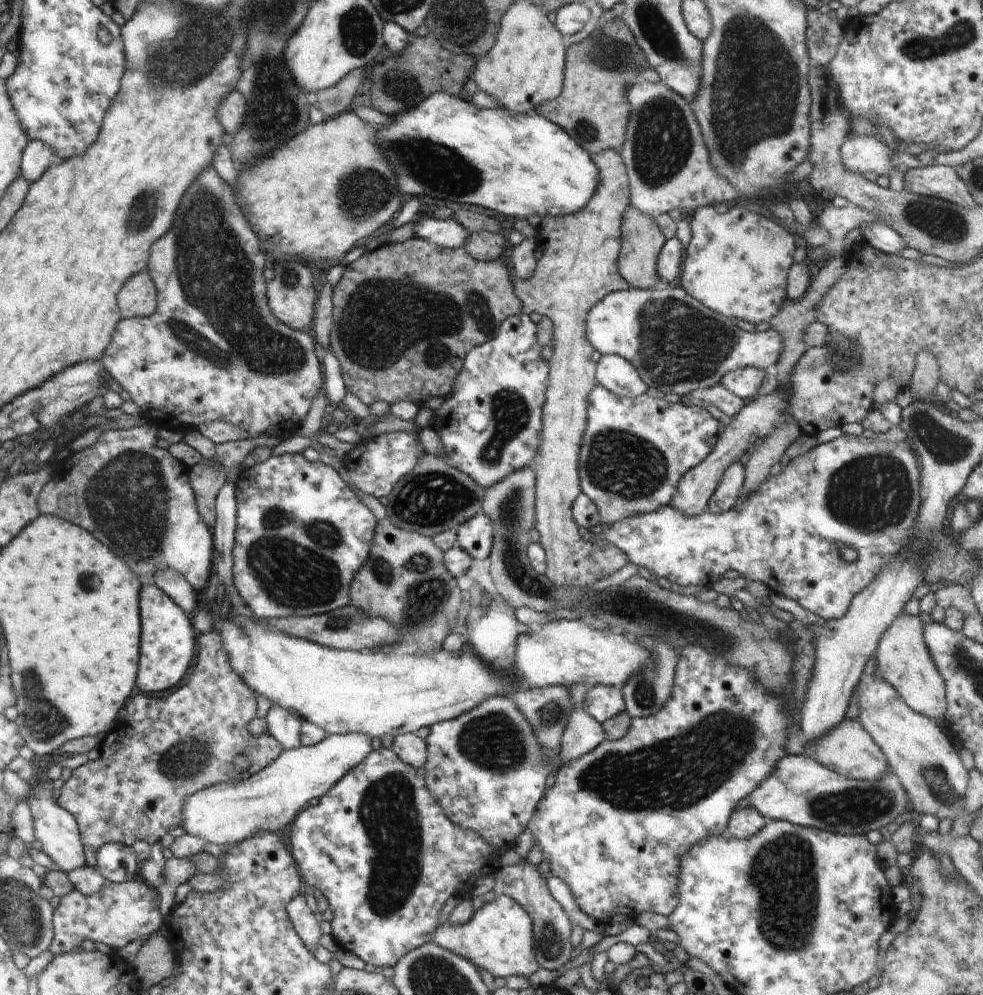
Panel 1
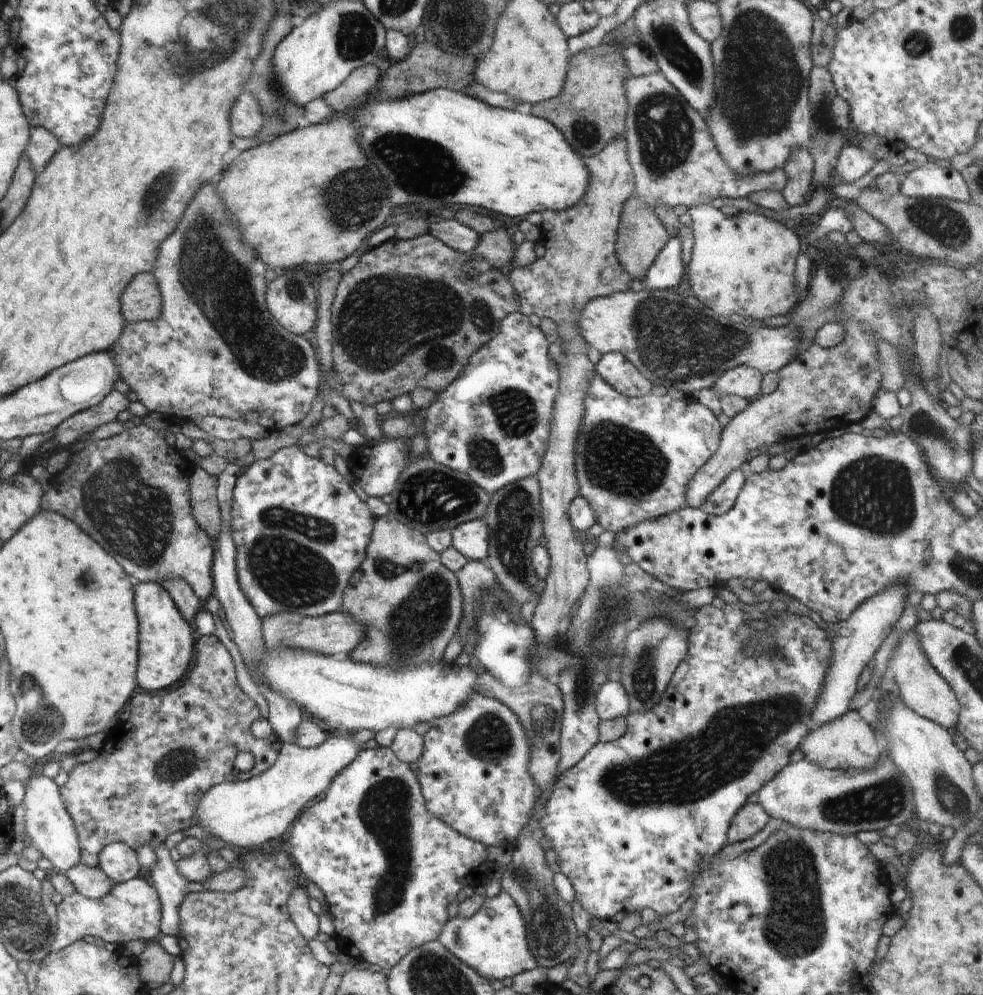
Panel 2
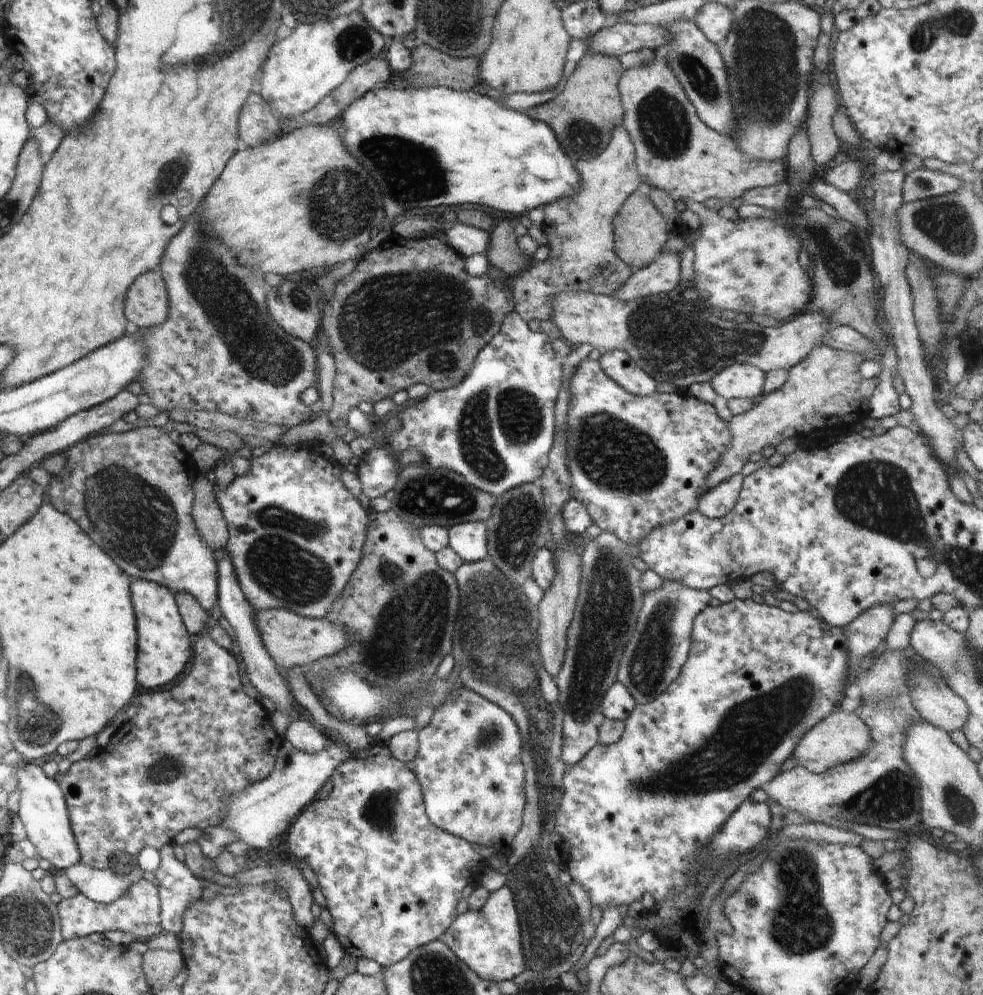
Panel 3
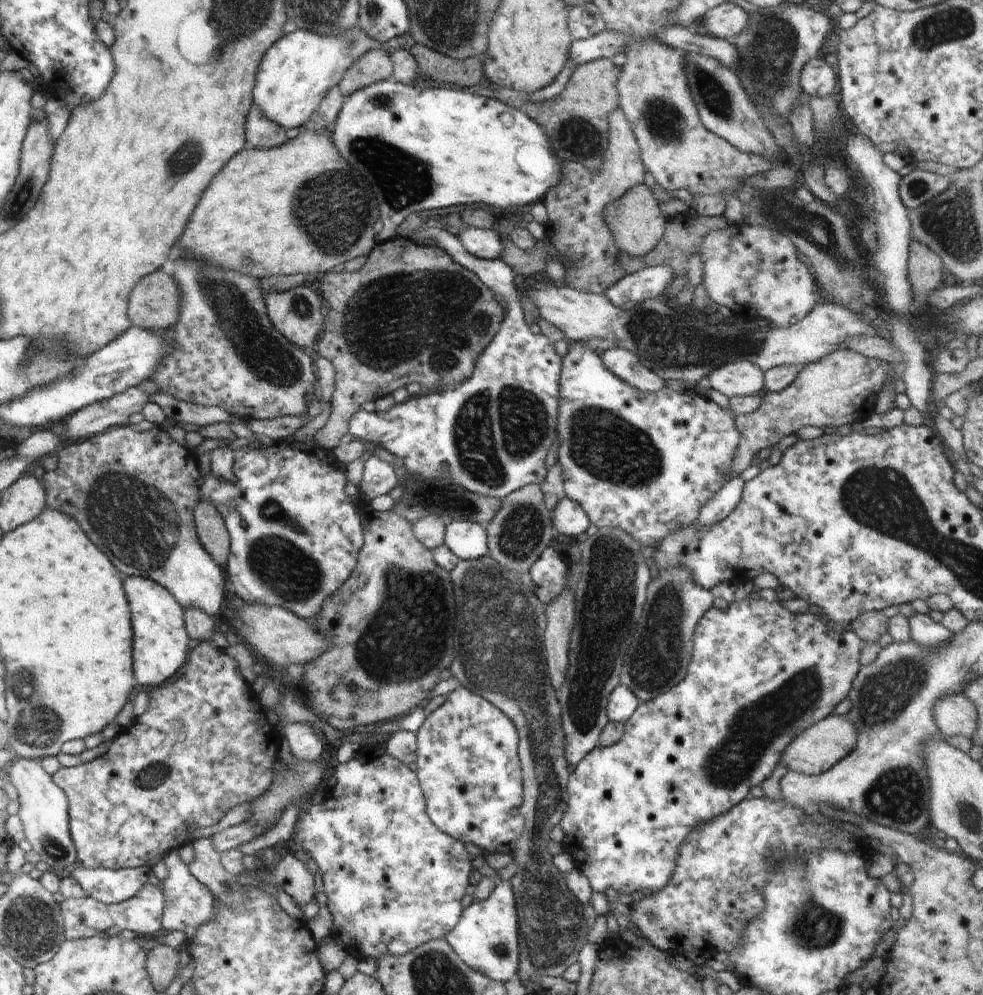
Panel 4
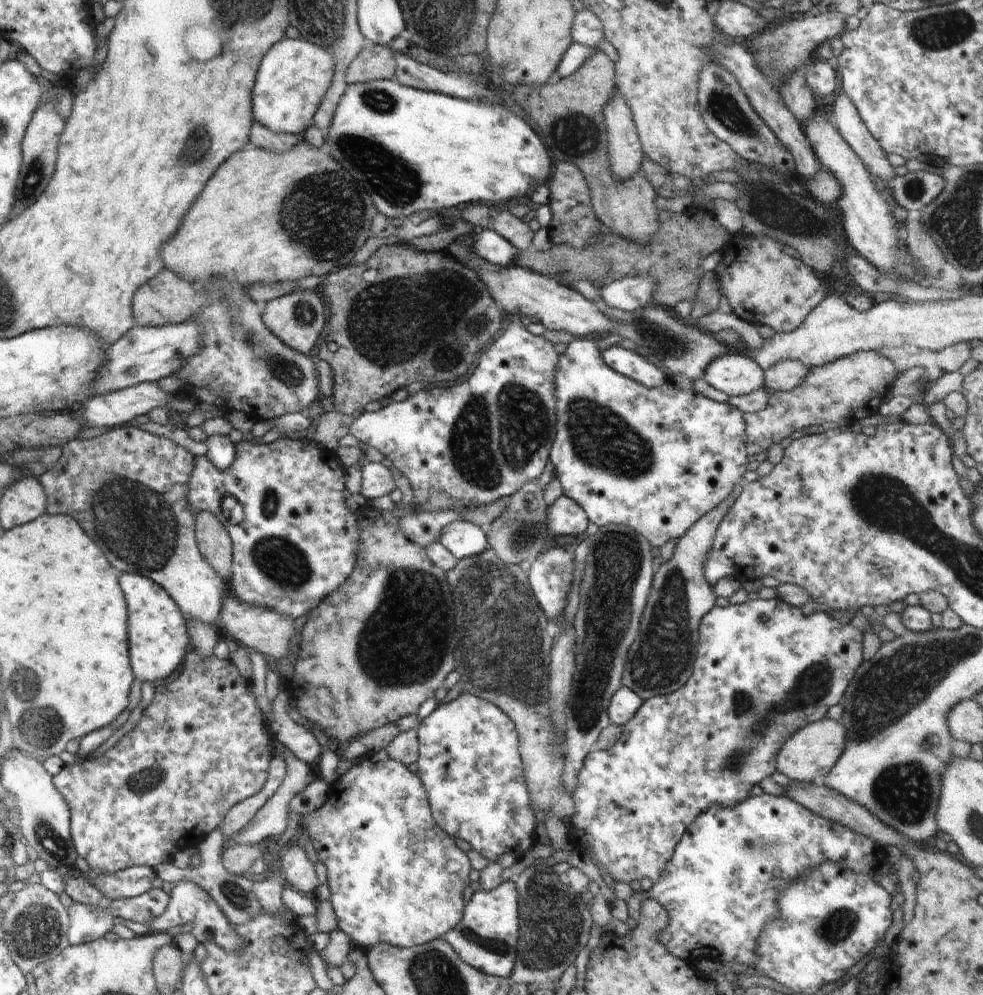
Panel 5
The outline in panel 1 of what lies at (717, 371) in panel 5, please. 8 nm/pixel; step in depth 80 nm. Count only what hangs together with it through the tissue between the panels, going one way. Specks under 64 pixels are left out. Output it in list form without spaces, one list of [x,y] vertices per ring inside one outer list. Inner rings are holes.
[[[754,367],[737,368],[723,376],[721,385],[747,402],[758,396],[758,388],[765,373],[762,369]]]

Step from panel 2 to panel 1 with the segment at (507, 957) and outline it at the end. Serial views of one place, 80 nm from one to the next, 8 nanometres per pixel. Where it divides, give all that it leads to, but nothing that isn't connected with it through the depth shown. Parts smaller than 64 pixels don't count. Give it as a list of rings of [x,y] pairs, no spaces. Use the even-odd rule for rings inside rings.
[[[459,895],[451,896],[440,910],[438,928],[431,938],[432,943],[456,953],[470,961],[476,968],[483,968],[492,976],[530,977],[540,966],[533,945],[532,921],[522,905],[509,896],[496,896],[479,908],[468,922],[459,925],[448,924],[450,914],[463,901]]]

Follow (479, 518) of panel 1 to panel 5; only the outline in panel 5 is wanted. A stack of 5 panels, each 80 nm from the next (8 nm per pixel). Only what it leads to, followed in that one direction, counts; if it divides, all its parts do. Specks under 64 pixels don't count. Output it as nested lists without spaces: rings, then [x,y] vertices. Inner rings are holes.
[[[460,520],[442,528],[440,544],[444,546],[456,559],[476,556],[489,547],[487,534],[472,522]]]

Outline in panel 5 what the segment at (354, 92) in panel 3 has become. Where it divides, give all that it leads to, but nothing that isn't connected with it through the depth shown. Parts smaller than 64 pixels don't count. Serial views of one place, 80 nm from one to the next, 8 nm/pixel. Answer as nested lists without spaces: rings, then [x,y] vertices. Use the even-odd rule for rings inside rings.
[[[382,45],[363,48],[360,55],[352,60],[344,80],[350,84],[364,84],[380,79],[395,79],[396,60],[389,47]]]

